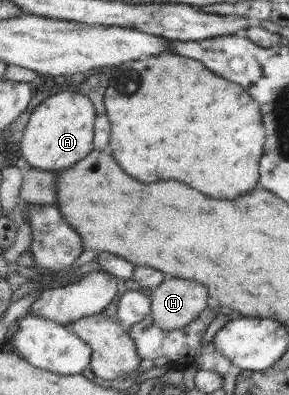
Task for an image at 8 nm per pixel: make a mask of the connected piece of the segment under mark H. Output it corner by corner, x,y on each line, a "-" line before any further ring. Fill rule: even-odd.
169,277
151,297
151,315
165,330
186,327
207,310
212,298
202,283

